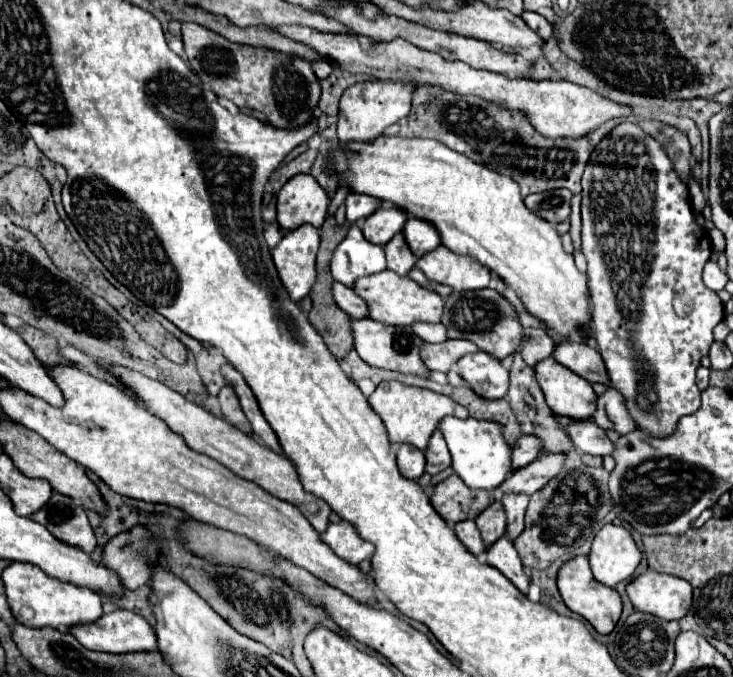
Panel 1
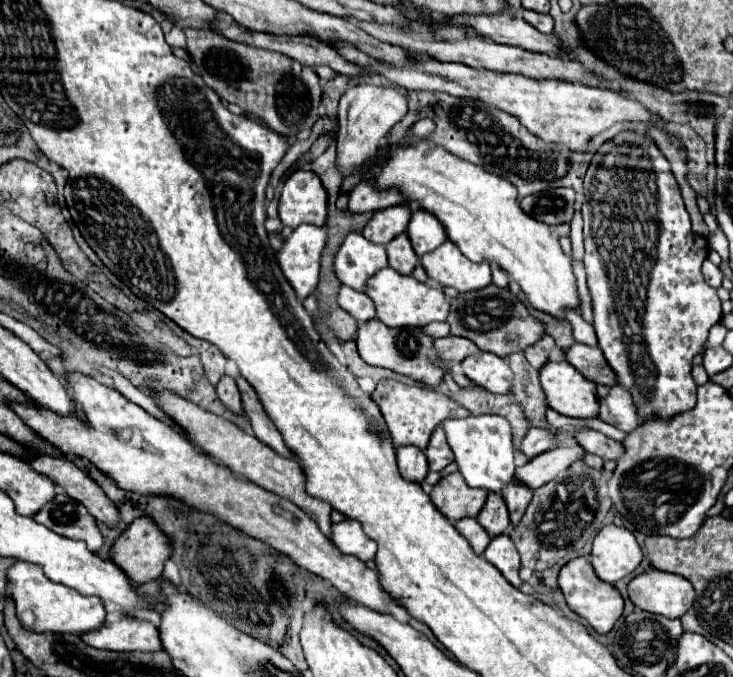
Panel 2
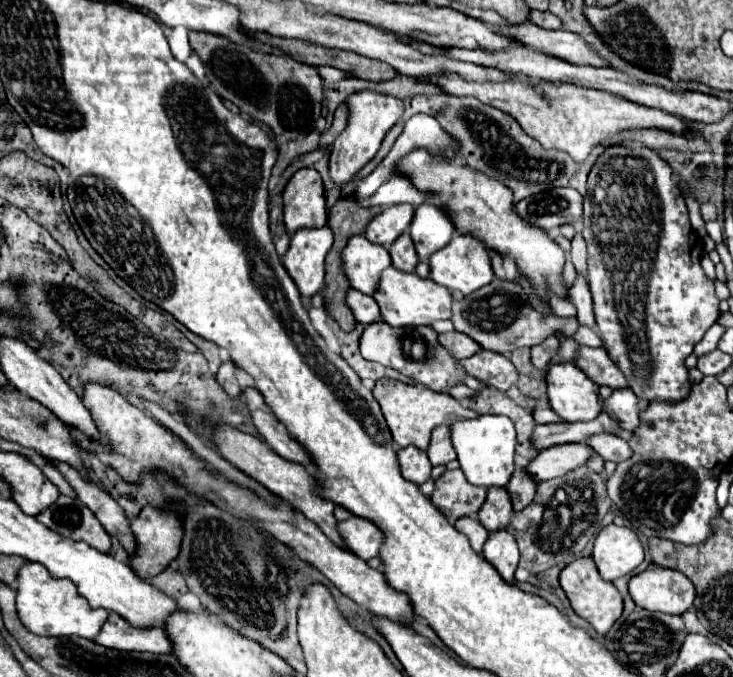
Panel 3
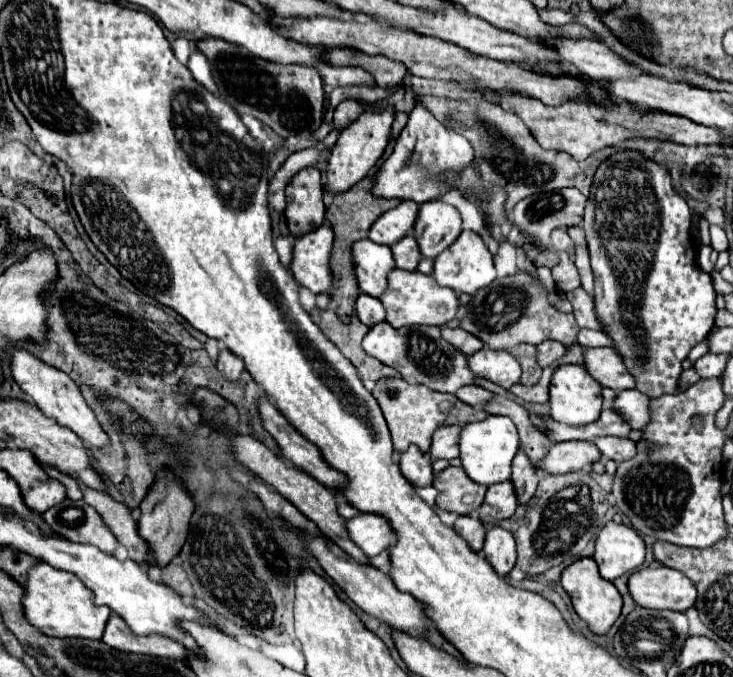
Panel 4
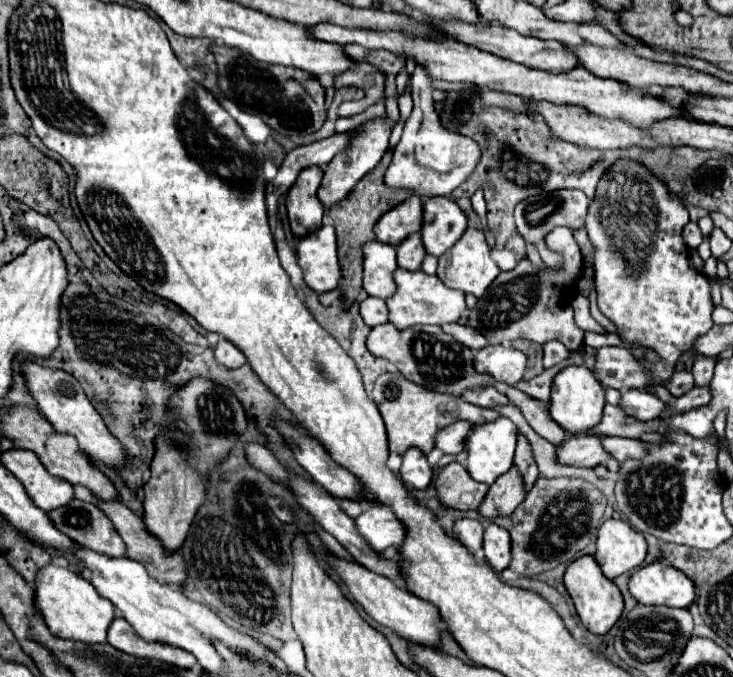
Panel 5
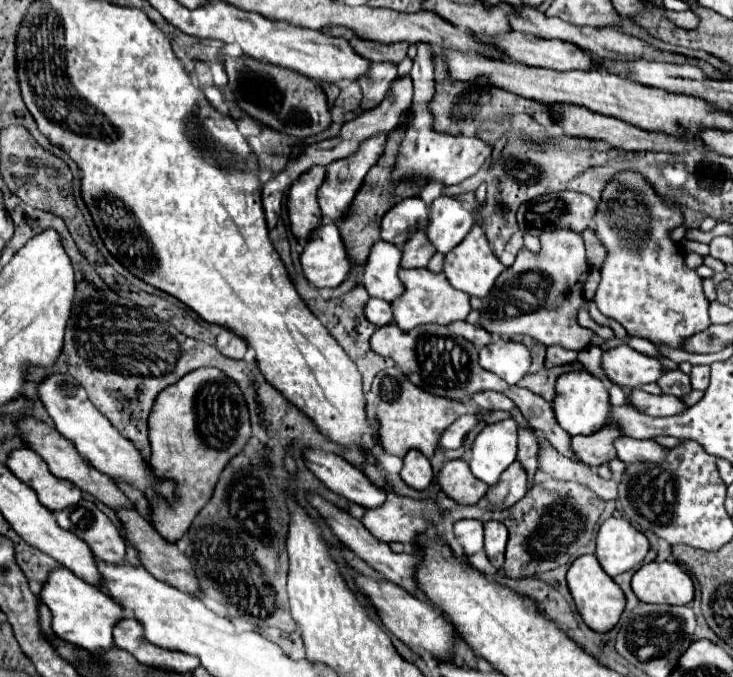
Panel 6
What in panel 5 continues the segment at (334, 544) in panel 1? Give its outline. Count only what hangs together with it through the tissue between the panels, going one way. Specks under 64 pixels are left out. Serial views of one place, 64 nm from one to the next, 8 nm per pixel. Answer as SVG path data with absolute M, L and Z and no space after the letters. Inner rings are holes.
M386 504L366 508L356 518L356 526L370 548L376 548L376 552L382 552L394 544L400 546L406 536L406 524L402 524L402 520L398 520Z

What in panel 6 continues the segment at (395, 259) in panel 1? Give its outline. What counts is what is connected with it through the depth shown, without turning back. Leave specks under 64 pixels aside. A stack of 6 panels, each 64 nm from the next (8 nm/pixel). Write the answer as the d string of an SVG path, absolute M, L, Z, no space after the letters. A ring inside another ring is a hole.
M418 230L402 248L402 268L424 268L434 254L436 248L430 244L426 232Z

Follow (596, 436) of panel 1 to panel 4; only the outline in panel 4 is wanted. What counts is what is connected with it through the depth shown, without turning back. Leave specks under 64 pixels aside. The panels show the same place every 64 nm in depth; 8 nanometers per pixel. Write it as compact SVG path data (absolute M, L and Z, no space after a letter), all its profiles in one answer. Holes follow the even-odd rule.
M606 436L606 438L600 438L600 440L594 440L594 444L600 448L600 452L614 460L614 462L624 462L624 460L630 460L632 456L636 456L638 448L636 448L636 442L632 442L630 438L614 438L614 436Z

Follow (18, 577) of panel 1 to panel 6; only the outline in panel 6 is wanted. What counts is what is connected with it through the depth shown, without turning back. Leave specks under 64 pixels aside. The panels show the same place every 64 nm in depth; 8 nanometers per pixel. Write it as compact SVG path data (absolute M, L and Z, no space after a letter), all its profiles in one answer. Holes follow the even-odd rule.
M62 566L62 568L56 568L50 572L48 582L42 586L40 598L50 608L52 616L54 616L52 630L62 640L78 644L92 654L110 650L114 646L112 630L124 618L124 608L120 608L120 604L116 600L112 600L108 594L104 594L98 588L80 580L68 568Z

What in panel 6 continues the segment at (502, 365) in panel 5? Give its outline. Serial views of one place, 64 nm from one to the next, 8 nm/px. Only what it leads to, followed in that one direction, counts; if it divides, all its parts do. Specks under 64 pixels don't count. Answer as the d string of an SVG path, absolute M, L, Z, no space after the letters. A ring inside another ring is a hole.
M496 340L480 350L480 366L498 374L508 384L516 384L522 376L526 376L530 364L530 350L522 342Z

